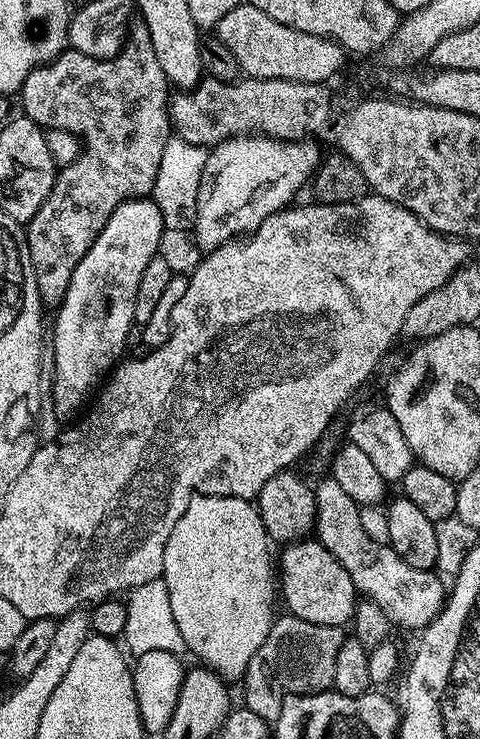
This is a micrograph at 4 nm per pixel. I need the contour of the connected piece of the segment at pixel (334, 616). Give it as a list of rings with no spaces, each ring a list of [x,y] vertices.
[[[315,538],[297,540],[285,548],[288,549],[278,556],[278,592],[282,597],[282,604],[288,607],[285,609],[306,622],[318,622],[322,626],[339,628],[351,625],[352,615],[356,612],[358,603],[358,593],[350,574],[346,574],[346,570],[334,558],[334,554],[330,554],[330,550],[326,550],[326,546],[322,546]]]

